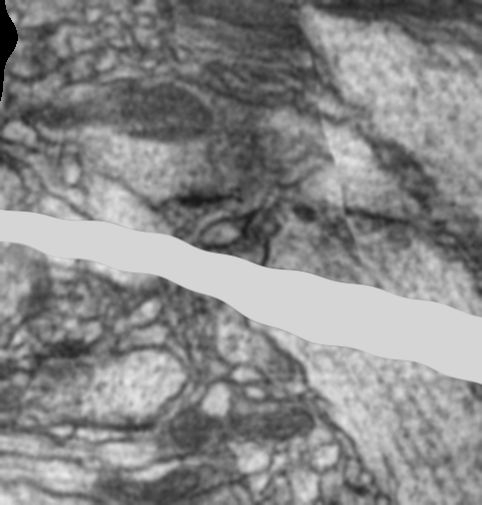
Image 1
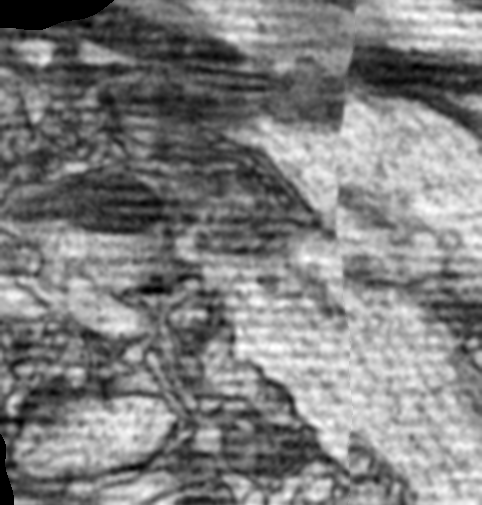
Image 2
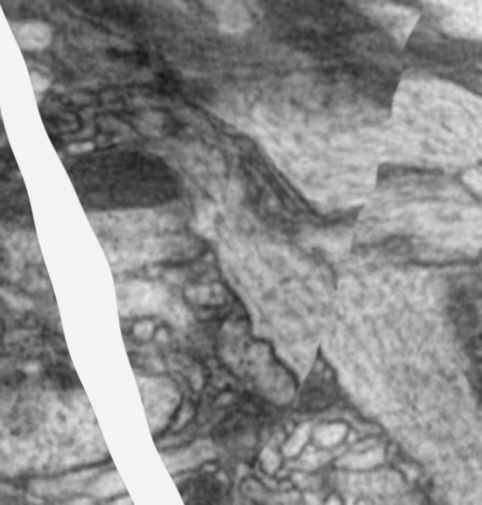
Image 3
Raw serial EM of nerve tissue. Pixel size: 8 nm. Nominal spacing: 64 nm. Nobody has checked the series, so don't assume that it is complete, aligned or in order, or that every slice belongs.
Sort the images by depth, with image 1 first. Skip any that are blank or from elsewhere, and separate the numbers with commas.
1, 2, 3

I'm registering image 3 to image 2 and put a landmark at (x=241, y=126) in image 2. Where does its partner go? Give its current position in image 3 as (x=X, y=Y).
(x=239, y=113)

